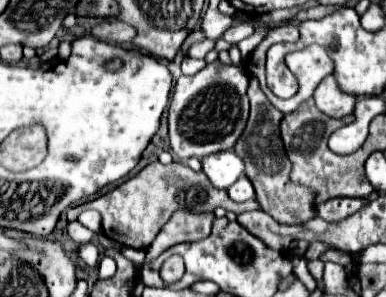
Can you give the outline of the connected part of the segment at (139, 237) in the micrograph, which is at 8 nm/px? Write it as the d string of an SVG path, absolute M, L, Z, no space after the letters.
M158 160L142 168L136 176L120 184L108 194L98 196L92 202L86 202L82 206L68 208L68 222L76 220L76 216L84 208L94 208L102 214L102 228L104 234L110 240L116 240L124 246L138 248L138 250L148 250L148 246L154 242L156 234L160 228L168 222L168 218L176 210L188 210L188 212L214 212L218 206L226 208L228 212L246 212L246 210L256 210L260 208L256 200L248 200L244 204L236 204L228 198L226 190L218 190L208 182L208 176L204 172L194 172L186 164L172 162L168 166L160 164Z

